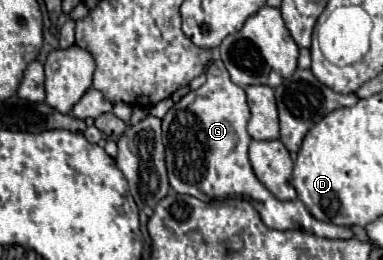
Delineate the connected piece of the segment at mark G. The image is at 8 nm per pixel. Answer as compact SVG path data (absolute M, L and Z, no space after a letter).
M213 60L205 74L207 82L195 92L185 94L163 118L163 144L167 150L171 188L179 194L191 196L203 192L209 198L243 196L253 202L263 202L263 222L275 230L301 228L323 238L351 238L353 234L349 228L311 218L299 198L283 202L257 180L247 158L251 136L247 134L249 106L245 100L245 90L231 82L221 60Z

